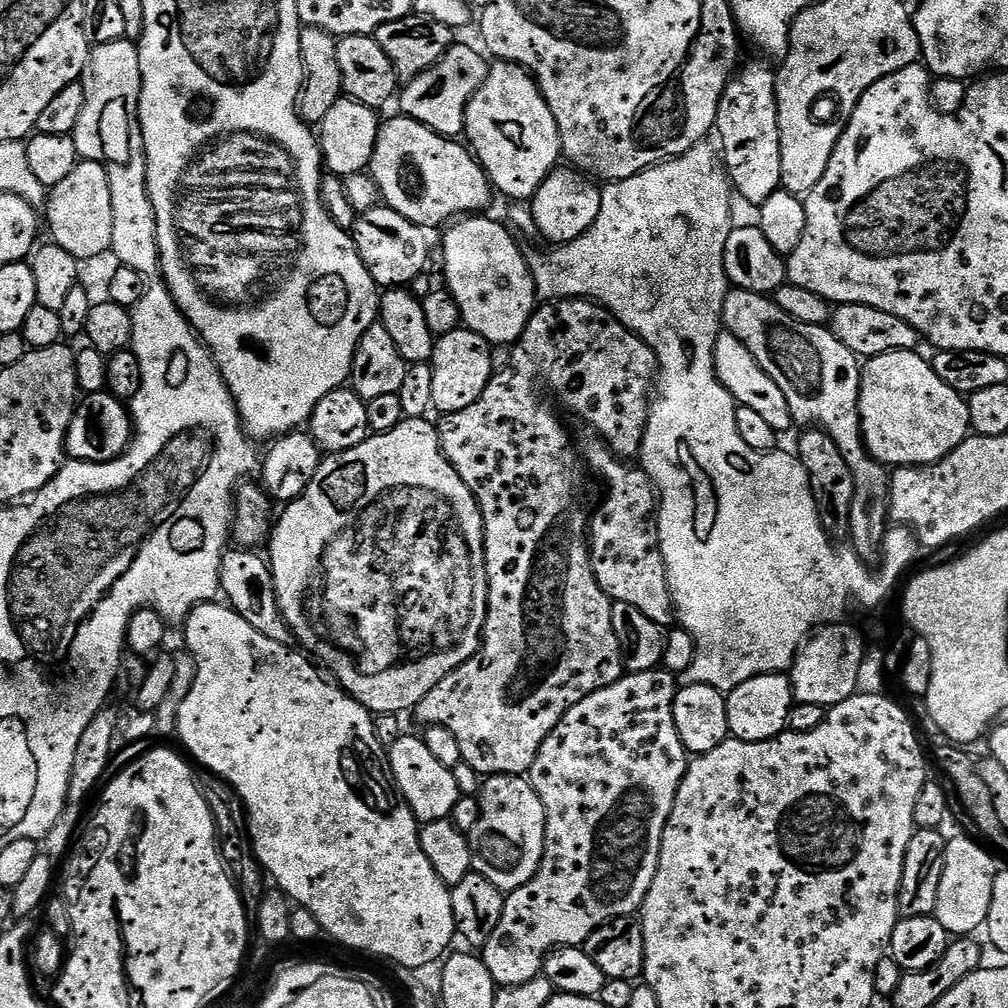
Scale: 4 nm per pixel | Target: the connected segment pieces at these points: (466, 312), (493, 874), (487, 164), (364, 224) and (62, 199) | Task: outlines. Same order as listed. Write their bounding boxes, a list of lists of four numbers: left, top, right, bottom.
[[444,214,538,346],[470,776,546,893],[464,62,561,202],[350,206,429,289],[46,159,114,259]]

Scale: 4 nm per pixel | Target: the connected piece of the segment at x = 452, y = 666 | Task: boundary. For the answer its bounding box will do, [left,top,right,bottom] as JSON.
[319,636,482,714]

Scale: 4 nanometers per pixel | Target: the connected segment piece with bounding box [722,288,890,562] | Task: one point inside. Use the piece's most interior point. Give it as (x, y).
(821, 378)

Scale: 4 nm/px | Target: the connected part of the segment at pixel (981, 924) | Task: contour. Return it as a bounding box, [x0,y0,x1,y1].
[935,836,998,938]

